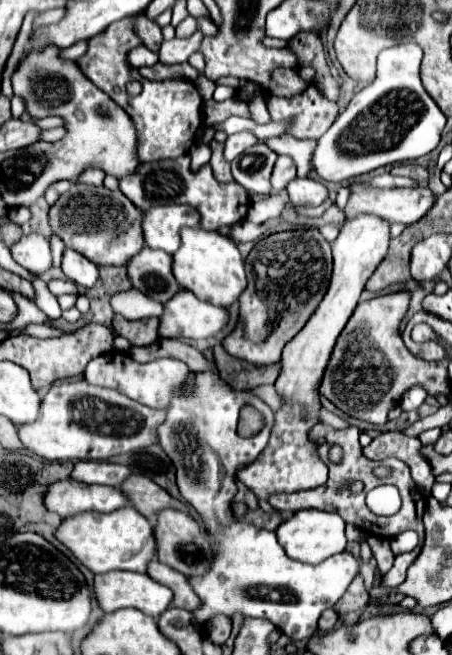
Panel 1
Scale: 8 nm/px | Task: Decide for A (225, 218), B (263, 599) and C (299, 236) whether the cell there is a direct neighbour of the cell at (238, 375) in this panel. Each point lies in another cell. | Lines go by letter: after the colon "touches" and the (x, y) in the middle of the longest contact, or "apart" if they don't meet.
A: apart
B: touches (220, 374)
C: touches (245, 359)

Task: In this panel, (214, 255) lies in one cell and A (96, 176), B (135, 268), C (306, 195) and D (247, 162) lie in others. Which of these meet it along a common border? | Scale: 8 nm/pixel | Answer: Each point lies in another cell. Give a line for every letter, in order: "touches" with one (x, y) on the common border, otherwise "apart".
A: apart
B: touches (172, 272)
C: apart
D: apart

